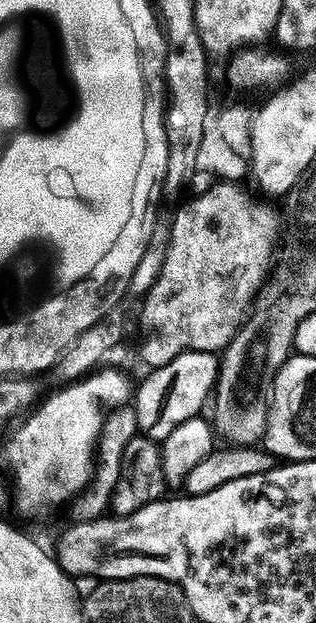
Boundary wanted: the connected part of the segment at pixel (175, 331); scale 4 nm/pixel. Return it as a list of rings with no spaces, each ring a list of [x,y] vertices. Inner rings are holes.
[[[233,182],[214,183],[206,192],[197,192],[194,200],[189,200],[178,212],[172,213],[173,225],[171,226],[171,242],[167,246],[165,261],[161,267],[161,273],[155,277],[153,285],[144,293],[141,304],[141,341],[137,344],[137,356],[146,364],[146,369],[152,370],[167,366],[175,358],[179,358],[181,352],[211,352],[220,353],[220,348],[225,348],[233,340],[241,319],[246,319],[255,297],[261,291],[261,285],[265,283],[270,271],[271,261],[275,256],[275,240],[273,244],[273,220],[269,216],[257,216],[255,209],[245,204],[245,196],[240,192],[238,185]]]

